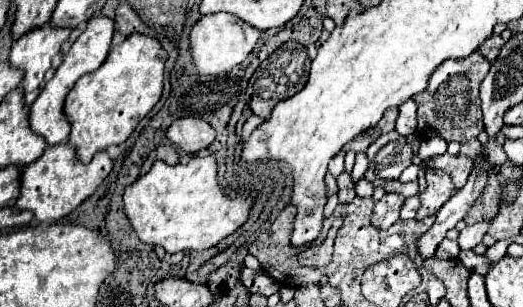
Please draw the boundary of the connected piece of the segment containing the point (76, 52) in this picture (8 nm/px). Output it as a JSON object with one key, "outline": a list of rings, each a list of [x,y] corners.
{"outline":[[[93,16],[93,18],[87,22],[85,32],[73,42],[73,46],[69,48],[69,52],[63,56],[63,62],[61,62],[61,66],[55,70],[55,76],[45,84],[45,88],[41,90],[41,94],[37,96],[37,100],[31,104],[31,114],[29,114],[31,130],[33,130],[35,134],[43,136],[49,146],[63,144],[63,142],[67,140],[67,136],[69,136],[69,122],[65,120],[65,114],[63,114],[65,96],[69,94],[69,90],[75,86],[75,82],[77,82],[83,74],[95,72],[95,70],[105,62],[105,58],[107,58],[107,54],[109,54],[113,30],[115,30],[115,24],[113,24],[111,18],[107,18],[107,16]]]}

